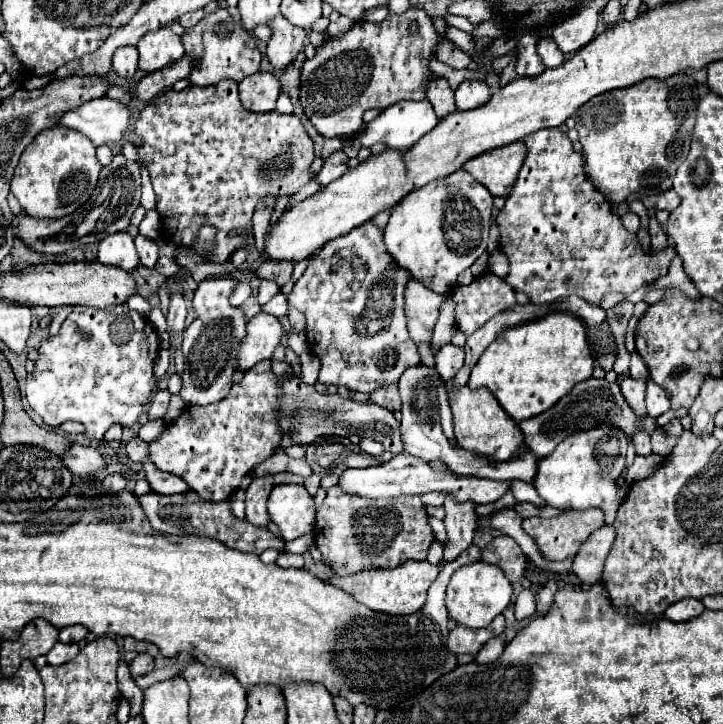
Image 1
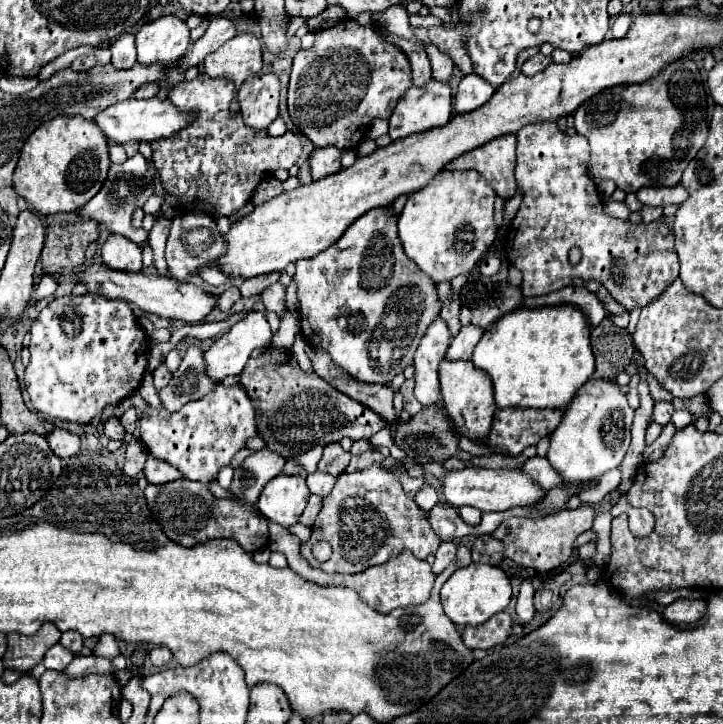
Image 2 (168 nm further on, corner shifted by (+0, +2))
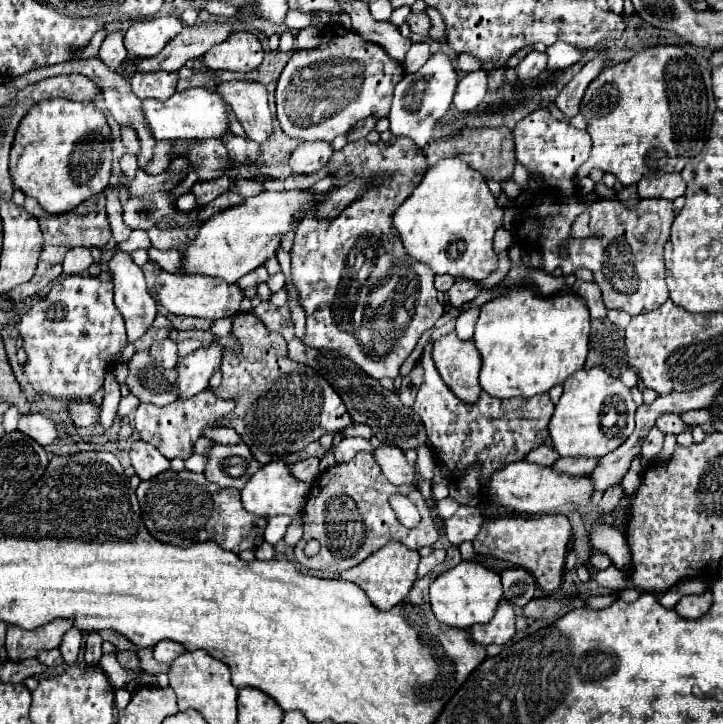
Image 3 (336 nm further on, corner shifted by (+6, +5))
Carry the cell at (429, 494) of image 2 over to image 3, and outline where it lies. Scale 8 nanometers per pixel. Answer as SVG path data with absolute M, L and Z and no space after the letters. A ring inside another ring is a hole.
M380 445L374 449L374 459L382 467L382 473L390 477L390 483L394 485L410 485L414 483L414 467L406 461L406 455L402 449L394 445Z

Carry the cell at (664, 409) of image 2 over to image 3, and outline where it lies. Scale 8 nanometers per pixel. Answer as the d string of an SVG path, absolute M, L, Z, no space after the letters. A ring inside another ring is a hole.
M664 413L658 421L656 421L656 427L662 431L662 433L672 433L672 435L678 435L678 433L684 433L684 431L692 431L690 425L686 425L680 415L674 415L674 413Z

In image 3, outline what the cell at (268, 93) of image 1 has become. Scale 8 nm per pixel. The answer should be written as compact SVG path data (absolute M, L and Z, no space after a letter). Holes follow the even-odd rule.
M226 81L218 85L218 93L226 103L232 103L236 117L252 141L262 145L272 135L272 113L264 85L248 81Z

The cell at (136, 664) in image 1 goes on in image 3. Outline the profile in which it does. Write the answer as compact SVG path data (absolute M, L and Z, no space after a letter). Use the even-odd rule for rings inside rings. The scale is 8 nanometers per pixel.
M160 641L154 647L154 657L160 663L172 663L174 657L178 657L182 651L184 651L184 647L178 645L178 643L174 643L174 641Z

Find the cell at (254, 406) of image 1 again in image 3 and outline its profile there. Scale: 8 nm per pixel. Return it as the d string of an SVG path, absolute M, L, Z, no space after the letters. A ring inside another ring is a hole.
M210 389L194 395L192 399L174 401L166 407L156 407L150 403L140 403L140 407L134 413L134 427L140 433L140 439L160 449L160 453L168 459L182 457L186 459L192 455L192 443L202 437L202 431L206 427L216 427L216 419L230 413L234 409L232 399L218 399Z

